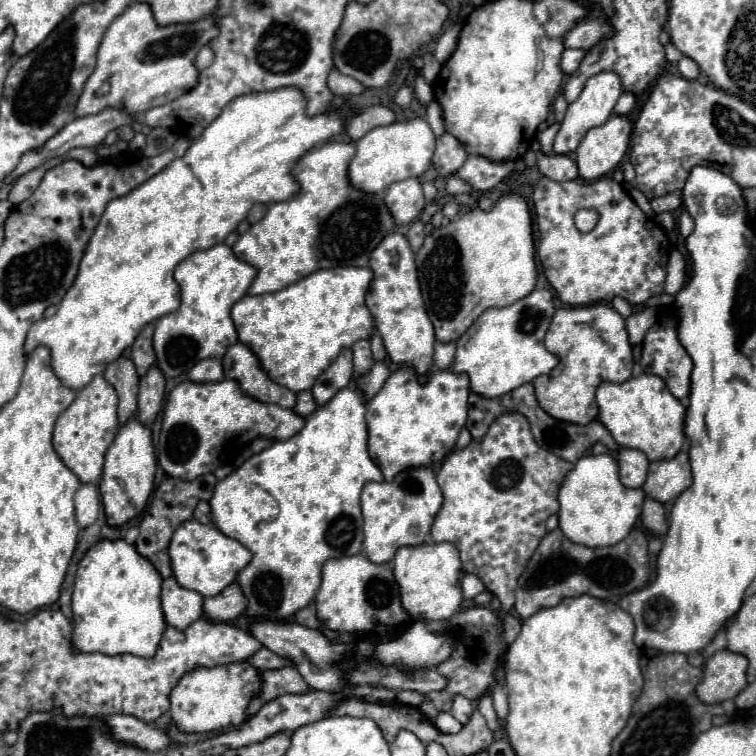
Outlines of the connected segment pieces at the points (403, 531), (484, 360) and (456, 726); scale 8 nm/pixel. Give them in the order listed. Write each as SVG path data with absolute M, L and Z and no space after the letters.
M430 467L404 469L394 481L368 481L362 489L364 515L364 553L374 563L392 561L394 553L406 545L422 545L428 541L430 527L442 507L442 491L438 489Z
M534 289L512 305L486 309L458 339L452 371L468 373L472 391L484 397L500 397L502 393L518 389L518 385L530 383L538 375L550 373L560 361L558 355L550 353L544 345L552 315L554 295L548 289Z
M440 711L434 725L438 725L438 729L442 729L442 733L458 733L462 729L462 723L456 721L450 713L444 713L444 711Z

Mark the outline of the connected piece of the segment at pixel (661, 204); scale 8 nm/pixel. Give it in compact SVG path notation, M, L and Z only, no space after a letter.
M668 193L662 197L652 199L652 207L656 213L664 213L664 211L676 211L682 205L682 193Z

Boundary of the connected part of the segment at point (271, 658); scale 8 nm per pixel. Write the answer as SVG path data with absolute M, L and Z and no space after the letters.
M262 647L262 649L260 649L254 657L250 657L248 661L250 661L254 667L262 669L262 671L266 671L266 669L280 669L280 667L286 667L286 665L294 665L290 659L276 655L276 653L272 653L270 649L266 649L266 647Z

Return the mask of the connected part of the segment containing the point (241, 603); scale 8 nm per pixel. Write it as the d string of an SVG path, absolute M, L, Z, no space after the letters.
M232 583L222 593L204 599L204 613L212 621L232 621L246 609L246 597L238 583Z

